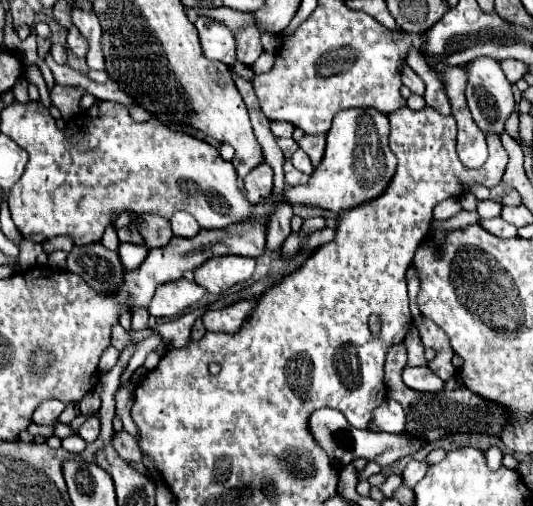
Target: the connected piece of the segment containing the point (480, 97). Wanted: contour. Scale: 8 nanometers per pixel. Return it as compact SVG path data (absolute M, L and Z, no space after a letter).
M476 57L474 61L470 61L466 65L466 73L468 73L466 99L468 99L468 107L472 111L472 117L474 117L476 125L484 133L496 133L496 135L500 135L504 131L506 117L514 109L512 89L510 89L510 83L508 83L502 67L500 67L500 61L492 59L492 57Z

